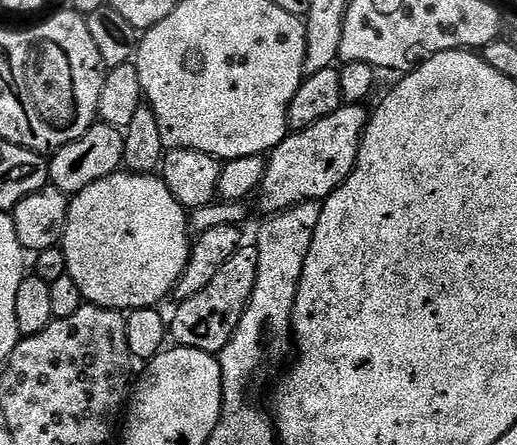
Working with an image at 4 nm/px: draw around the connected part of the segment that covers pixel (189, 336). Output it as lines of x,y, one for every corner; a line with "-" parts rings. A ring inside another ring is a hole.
243,244
239,246
238,251
212,276
208,283
208,288
201,292
196,292
196,296
183,298
177,304
178,311
171,317
168,322
168,334
177,345
187,346
203,350
212,355
219,355
232,340
232,332
236,332
236,324
244,316
248,308
248,300
256,288
256,272
258,271
258,248
254,244

